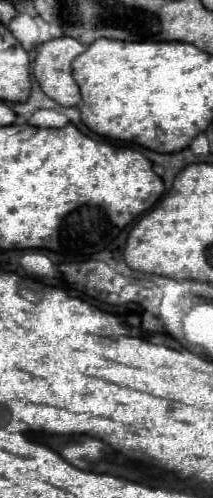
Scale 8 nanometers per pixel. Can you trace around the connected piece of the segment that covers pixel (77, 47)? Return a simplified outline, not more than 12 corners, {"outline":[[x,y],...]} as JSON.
{"outline":[[70,36],[38,46],[32,64],[42,92],[78,106],[72,60],[84,44]]}

